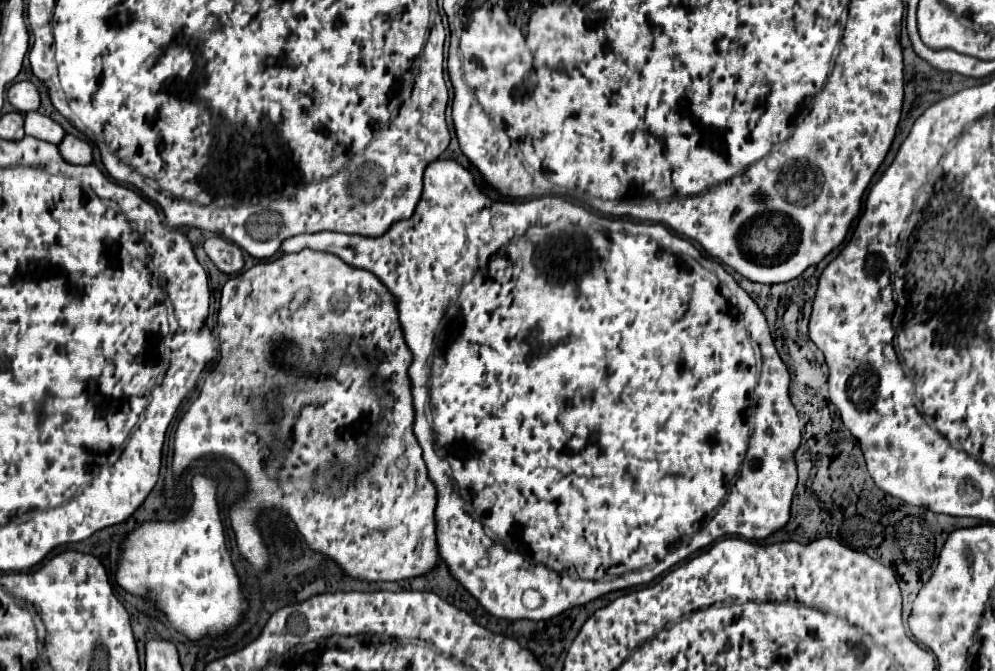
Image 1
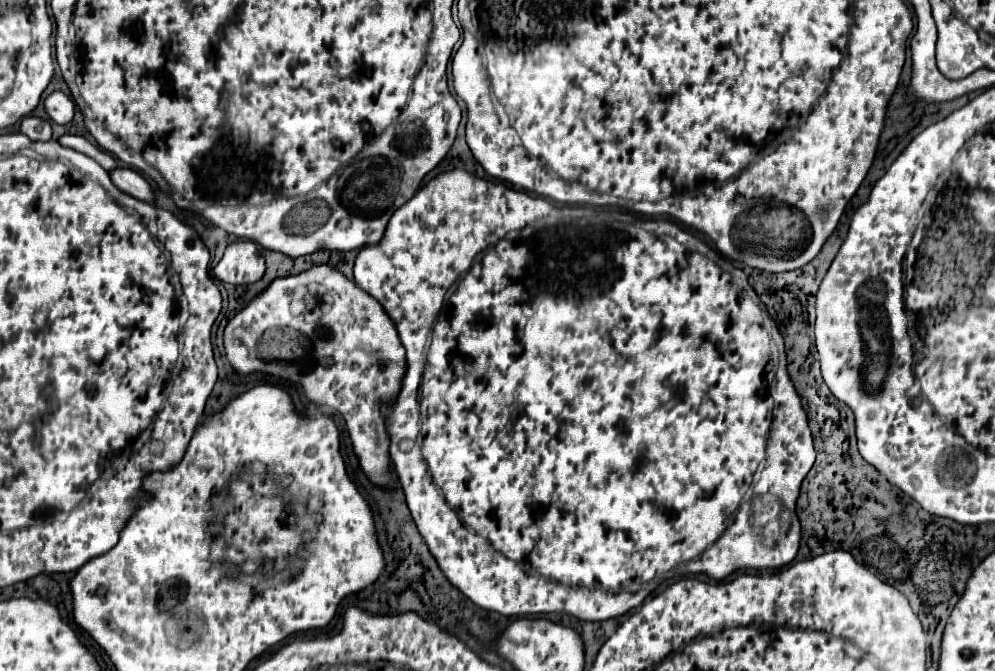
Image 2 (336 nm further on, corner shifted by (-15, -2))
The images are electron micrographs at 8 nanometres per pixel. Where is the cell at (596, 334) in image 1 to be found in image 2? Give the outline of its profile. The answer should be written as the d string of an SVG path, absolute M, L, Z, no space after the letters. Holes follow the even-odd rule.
M453 169L431 179L411 201L395 211L383 243L363 247L357 253L353 267L355 283L385 307L407 349L403 391L391 409L383 409L383 415L387 415L387 431L391 435L389 453L393 467L407 497L409 511L431 555L445 577L481 609L507 617L567 613L581 621L605 621L641 605L655 589L655 585L643 583L649 583L657 573L671 571L675 565L681 569L681 575L707 573L713 579L725 579L737 569L777 569L791 563L797 555L801 525L795 515L795 503L801 483L815 463L815 449L807 415L789 379L785 343L777 322L747 283L747 275L697 239L695 234L663 217L646 217L643 223L623 221L623 215L607 209L559 208L545 198L479 179L465 169ZM593 229L597 229L597 233L593 233ZM449 289L453 291L449 293ZM433 307L439 307L441 311L437 311L435 323ZM473 329L479 329L479 337L475 337ZM429 335L431 345L425 355ZM769 435L771 447L767 447ZM763 459L765 469L757 481L757 489L753 487L753 501L741 503L753 483L757 465ZM739 505L743 505L743 519L735 525L735 511ZM755 527L775 545L767 545ZM785 531L787 535L779 541ZM723 533L725 537L721 537Z

